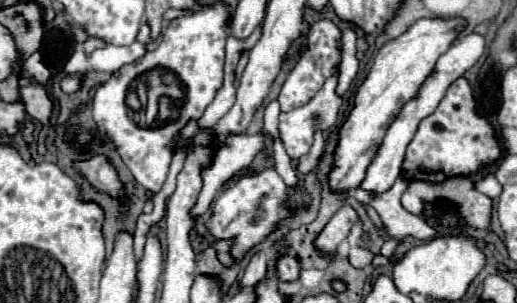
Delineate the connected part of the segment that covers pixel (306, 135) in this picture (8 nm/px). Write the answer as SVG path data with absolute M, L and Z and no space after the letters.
M339 71L325 81L321 91L307 105L279 115L279 137L291 159L299 159L301 155L309 153L315 139L315 131L327 131L339 123L339 109L343 105L343 97L337 93L337 79L339 79Z

